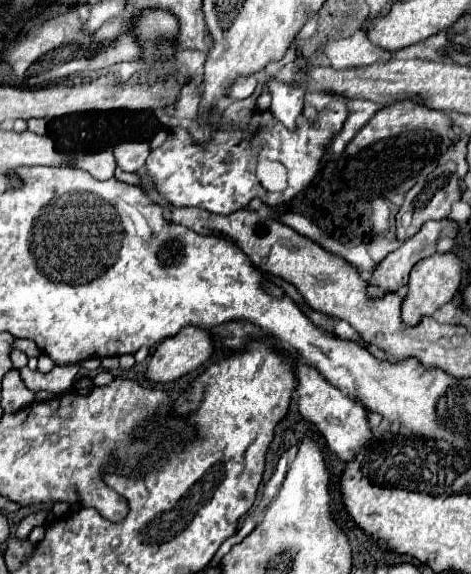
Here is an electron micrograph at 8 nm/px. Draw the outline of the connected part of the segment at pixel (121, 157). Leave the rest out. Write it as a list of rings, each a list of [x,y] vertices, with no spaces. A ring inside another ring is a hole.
[[[121,142],[113,146],[113,156],[117,160],[117,166],[125,172],[137,172],[147,156],[149,156],[149,144],[145,142]]]

